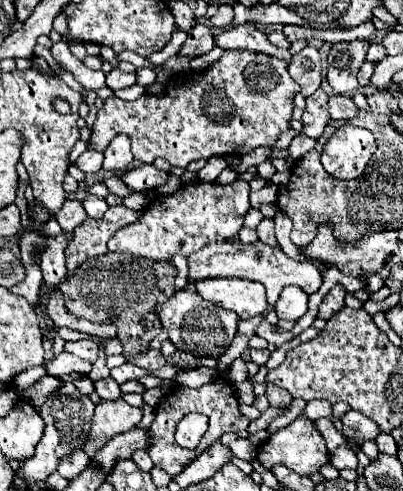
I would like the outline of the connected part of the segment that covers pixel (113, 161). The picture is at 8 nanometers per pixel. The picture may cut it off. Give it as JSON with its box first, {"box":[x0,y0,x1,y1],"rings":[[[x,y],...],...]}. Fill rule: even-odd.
{"box":[103,134,133,174],"rings":[[[117,134],[109,146],[105,148],[105,160],[103,160],[103,168],[107,172],[113,174],[121,174],[129,168],[129,164],[133,162],[133,154],[131,154],[131,142],[125,134]]]}

